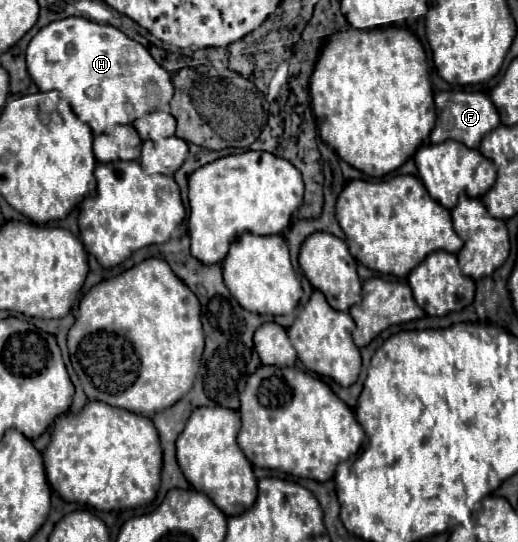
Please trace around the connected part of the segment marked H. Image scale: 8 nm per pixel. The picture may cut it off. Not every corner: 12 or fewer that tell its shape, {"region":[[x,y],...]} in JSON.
{"region":[[63,18],[27,46],[93,134],[167,108],[169,74],[111,24]]}

